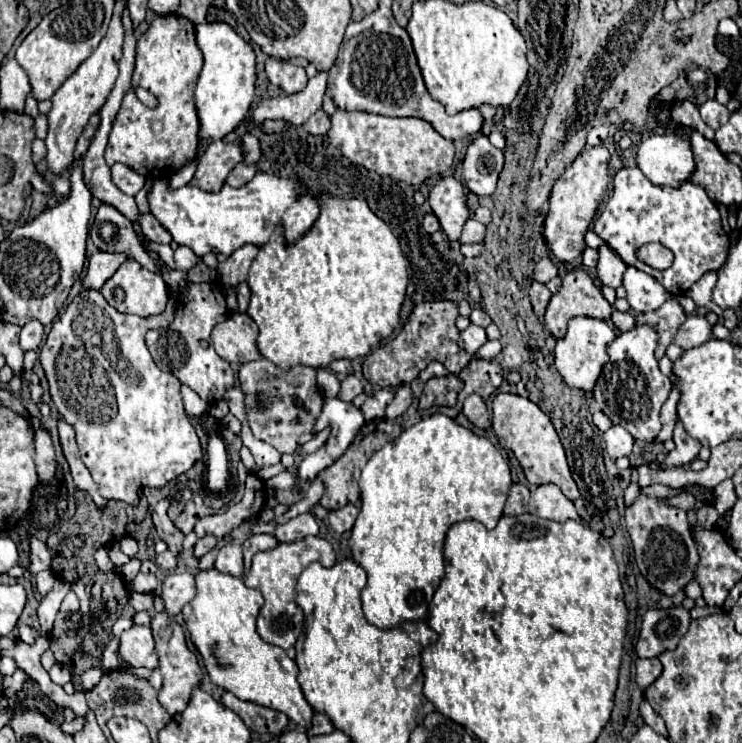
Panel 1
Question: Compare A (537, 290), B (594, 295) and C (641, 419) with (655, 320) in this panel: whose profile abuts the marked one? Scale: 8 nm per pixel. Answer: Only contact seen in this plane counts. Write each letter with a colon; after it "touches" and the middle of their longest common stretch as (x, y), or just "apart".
A: apart
B: apart
C: touches (658, 336)

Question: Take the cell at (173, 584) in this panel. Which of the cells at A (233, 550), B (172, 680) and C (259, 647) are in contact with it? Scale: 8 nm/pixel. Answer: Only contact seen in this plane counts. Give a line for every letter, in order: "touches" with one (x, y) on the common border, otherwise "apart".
A: apart
B: touches (170, 615)
C: touches (185, 604)

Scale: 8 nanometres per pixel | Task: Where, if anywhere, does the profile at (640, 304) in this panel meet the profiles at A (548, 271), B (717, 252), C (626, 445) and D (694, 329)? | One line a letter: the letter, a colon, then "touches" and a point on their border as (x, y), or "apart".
A: apart
B: touches (653, 277)
C: apart
D: apart

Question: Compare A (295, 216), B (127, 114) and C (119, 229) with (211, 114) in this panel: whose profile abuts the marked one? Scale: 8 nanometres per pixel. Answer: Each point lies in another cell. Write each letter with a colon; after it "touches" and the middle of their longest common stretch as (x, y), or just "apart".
A: touches (176, 187)
B: touches (194, 103)
C: apart

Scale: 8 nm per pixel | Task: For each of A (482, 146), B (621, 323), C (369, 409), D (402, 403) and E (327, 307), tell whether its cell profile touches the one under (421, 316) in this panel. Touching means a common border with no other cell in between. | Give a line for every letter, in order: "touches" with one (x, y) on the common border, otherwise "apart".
A: apart
B: apart
C: touches (386, 388)
D: touches (401, 384)
E: touches (379, 344)

